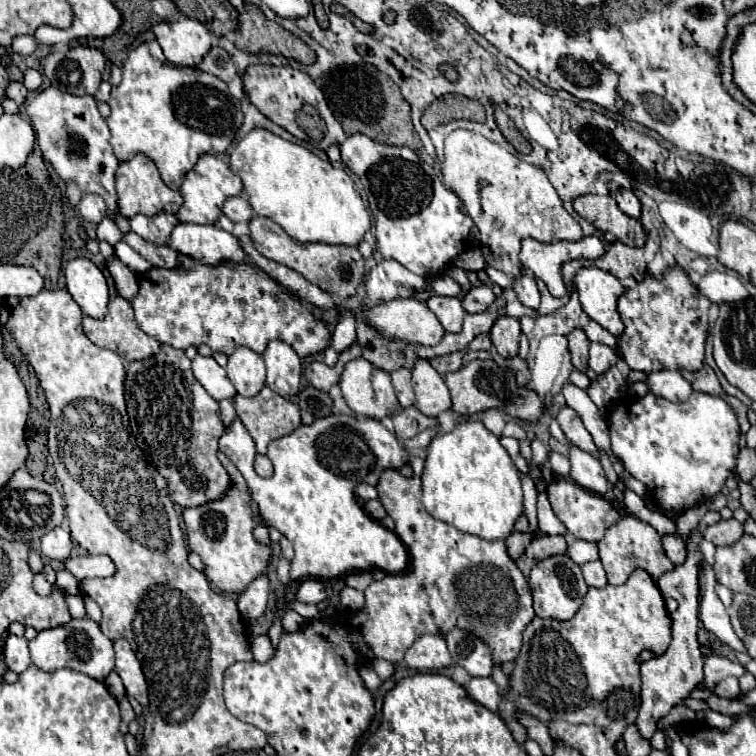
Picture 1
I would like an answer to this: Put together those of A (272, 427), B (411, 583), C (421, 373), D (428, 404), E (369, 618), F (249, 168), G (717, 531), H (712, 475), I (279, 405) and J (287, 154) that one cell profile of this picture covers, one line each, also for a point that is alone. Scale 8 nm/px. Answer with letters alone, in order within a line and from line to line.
A I
B E
C D
F J
G
H

